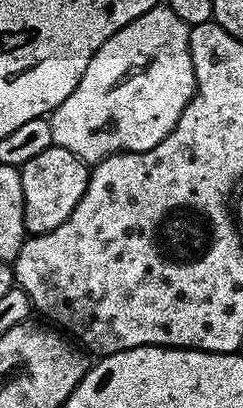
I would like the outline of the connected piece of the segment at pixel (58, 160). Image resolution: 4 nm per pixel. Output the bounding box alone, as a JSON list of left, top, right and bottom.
[20,146,91,234]

